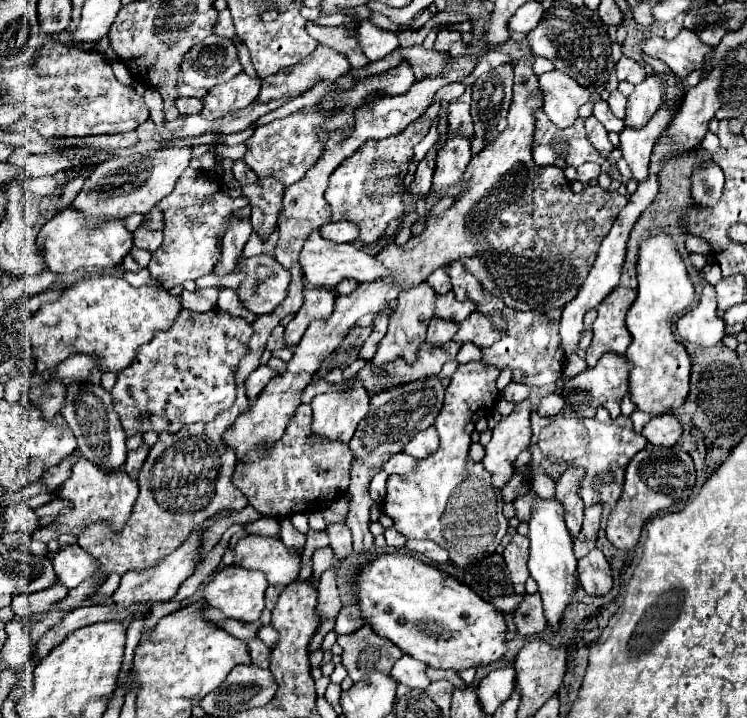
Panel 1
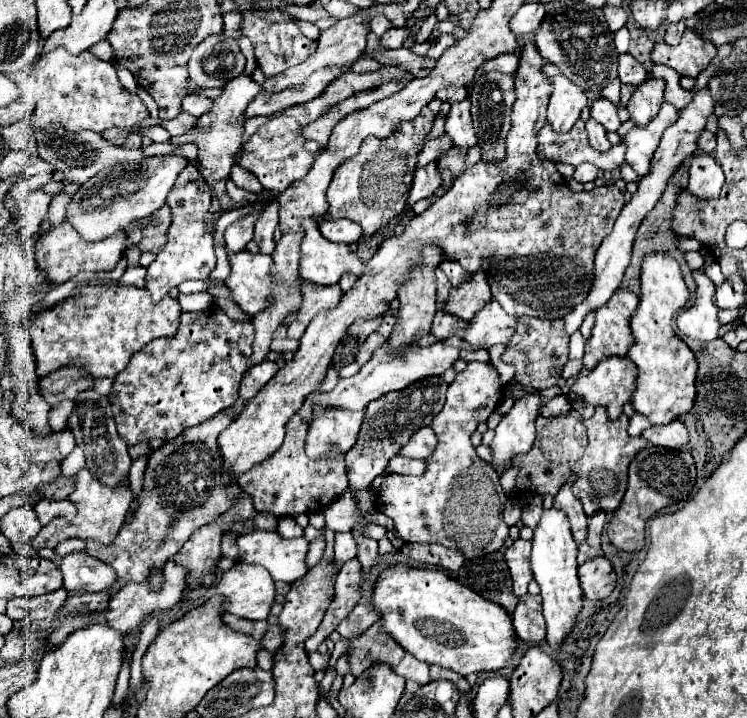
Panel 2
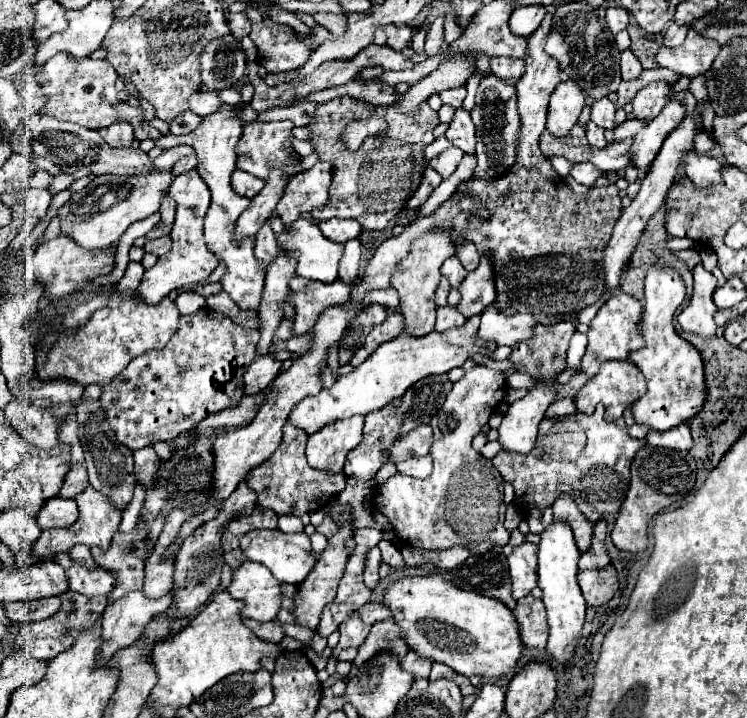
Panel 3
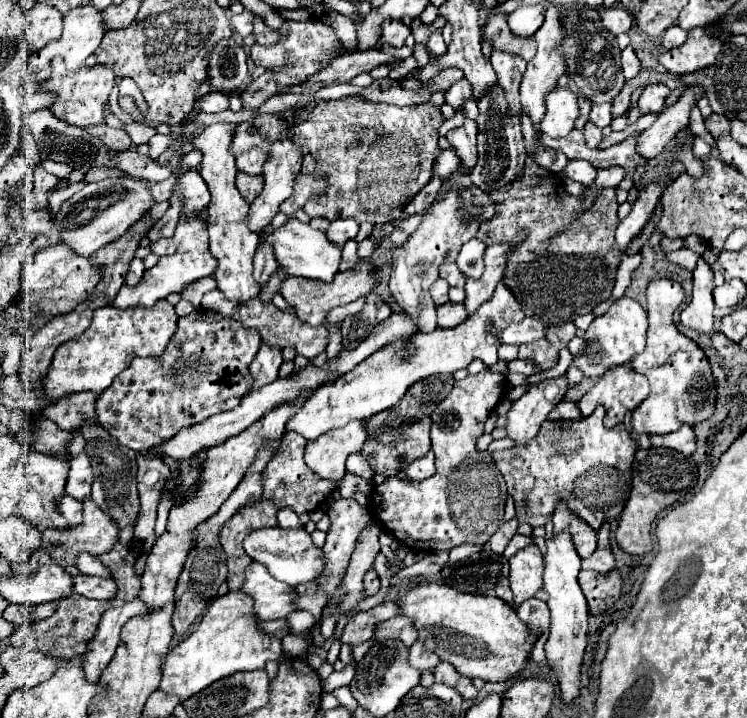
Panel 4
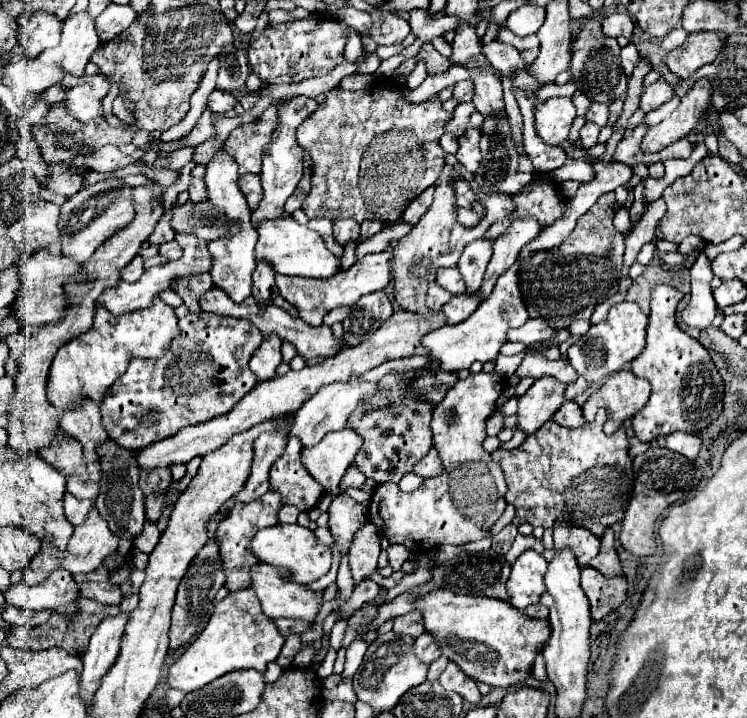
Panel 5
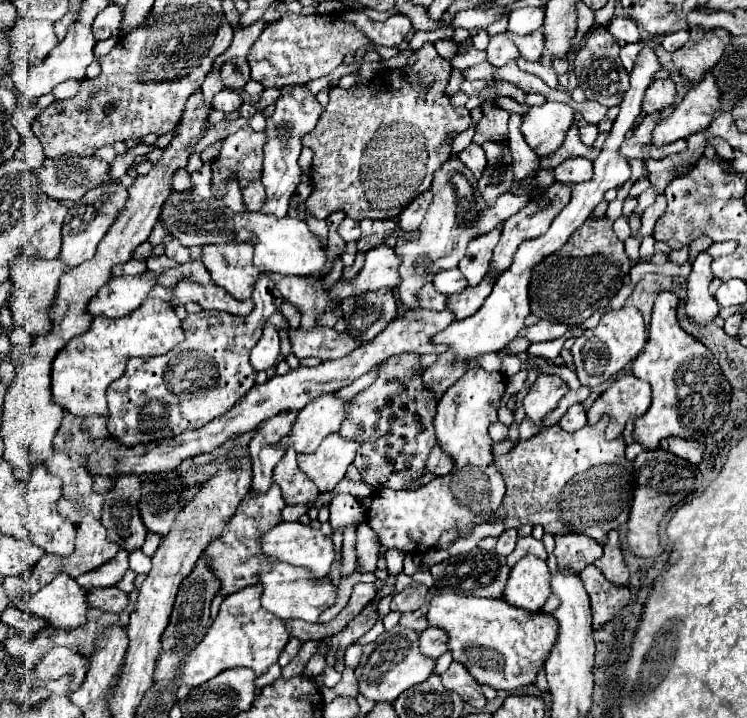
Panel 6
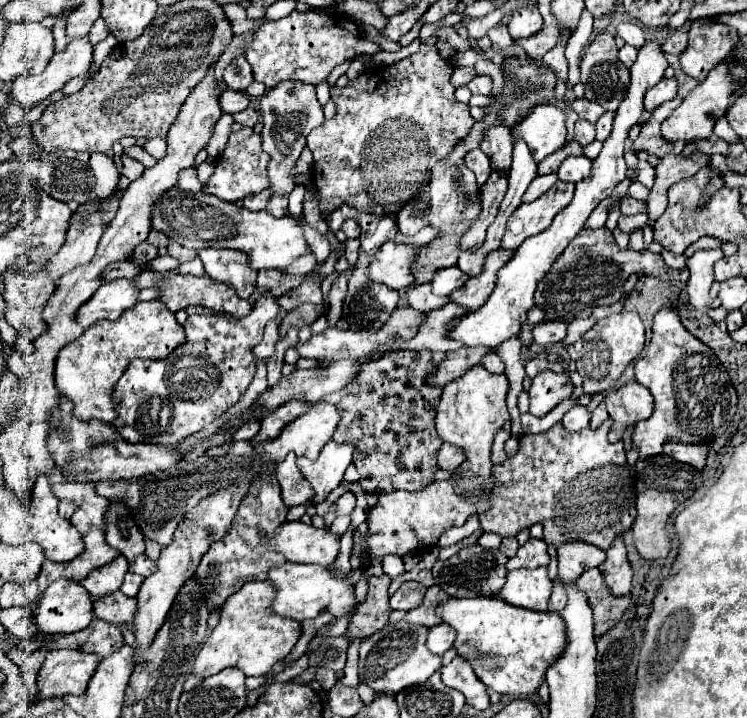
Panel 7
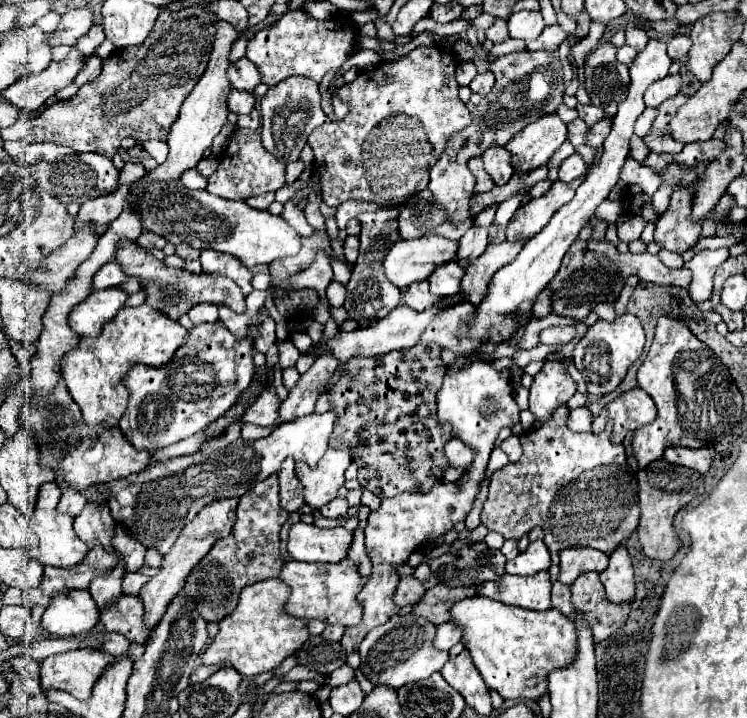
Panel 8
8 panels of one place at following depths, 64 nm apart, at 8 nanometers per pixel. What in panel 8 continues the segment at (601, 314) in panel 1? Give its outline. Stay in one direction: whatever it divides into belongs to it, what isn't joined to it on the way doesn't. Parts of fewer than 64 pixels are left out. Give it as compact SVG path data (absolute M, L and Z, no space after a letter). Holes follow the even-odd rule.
M626 312L618 316L614 322L598 320L594 326L588 328L586 336L574 348L574 366L582 372L588 394L602 396L616 390L616 386L626 376L630 364L638 360L642 350L644 350L644 328L634 314Z

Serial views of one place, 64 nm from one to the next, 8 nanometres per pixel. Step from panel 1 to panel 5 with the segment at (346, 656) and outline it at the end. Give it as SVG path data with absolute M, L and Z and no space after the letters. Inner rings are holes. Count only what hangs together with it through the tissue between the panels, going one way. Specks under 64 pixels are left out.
M410 612L410 614L404 614L404 616L396 616L394 618L394 626L392 626L392 632L396 634L408 634L412 638L418 638L424 628L422 628L422 622L420 622L420 612Z

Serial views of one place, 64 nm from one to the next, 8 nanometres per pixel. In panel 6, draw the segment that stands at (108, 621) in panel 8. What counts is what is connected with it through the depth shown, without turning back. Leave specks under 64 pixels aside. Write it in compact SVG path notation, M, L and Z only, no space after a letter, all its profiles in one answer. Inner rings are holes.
M108 586L108 588L88 588L86 590L86 600L90 606L108 610L108 612L122 612L124 606L128 604L128 594L122 592L118 586Z

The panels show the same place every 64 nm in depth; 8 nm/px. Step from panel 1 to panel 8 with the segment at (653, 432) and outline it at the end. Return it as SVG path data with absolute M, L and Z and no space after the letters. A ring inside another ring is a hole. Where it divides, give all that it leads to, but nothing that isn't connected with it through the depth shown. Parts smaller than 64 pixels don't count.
M666 448L664 452L664 460L672 462L672 464L682 464L688 466L700 474L706 474L710 468L710 462L714 458L714 448Z

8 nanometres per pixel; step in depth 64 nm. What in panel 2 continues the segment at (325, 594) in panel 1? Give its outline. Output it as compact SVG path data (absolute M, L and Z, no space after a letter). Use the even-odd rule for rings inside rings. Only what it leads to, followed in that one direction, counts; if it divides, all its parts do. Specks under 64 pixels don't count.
M336 532L334 534L334 562L340 568L344 562L356 556L356 540L350 532Z

